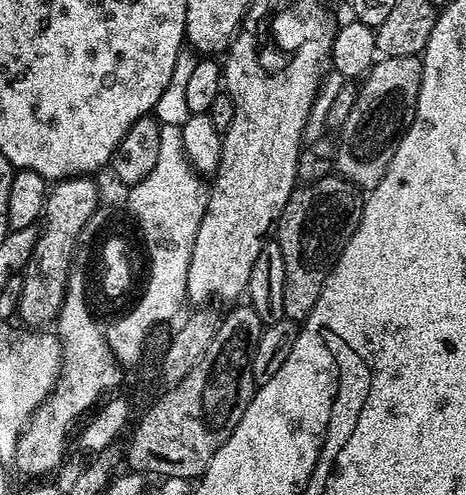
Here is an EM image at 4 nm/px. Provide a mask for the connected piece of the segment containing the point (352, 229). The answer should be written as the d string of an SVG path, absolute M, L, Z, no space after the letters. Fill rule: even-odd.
M329 174L313 184L298 186L290 194L280 219L274 225L274 240L280 245L282 261L285 263L283 319L303 322L310 310L314 310L314 302L318 302L318 294L322 294L322 286L326 286L326 278L331 274L336 259L342 254L346 242L350 242L350 238L356 232L358 222L362 218L364 201L361 189L339 174Z

